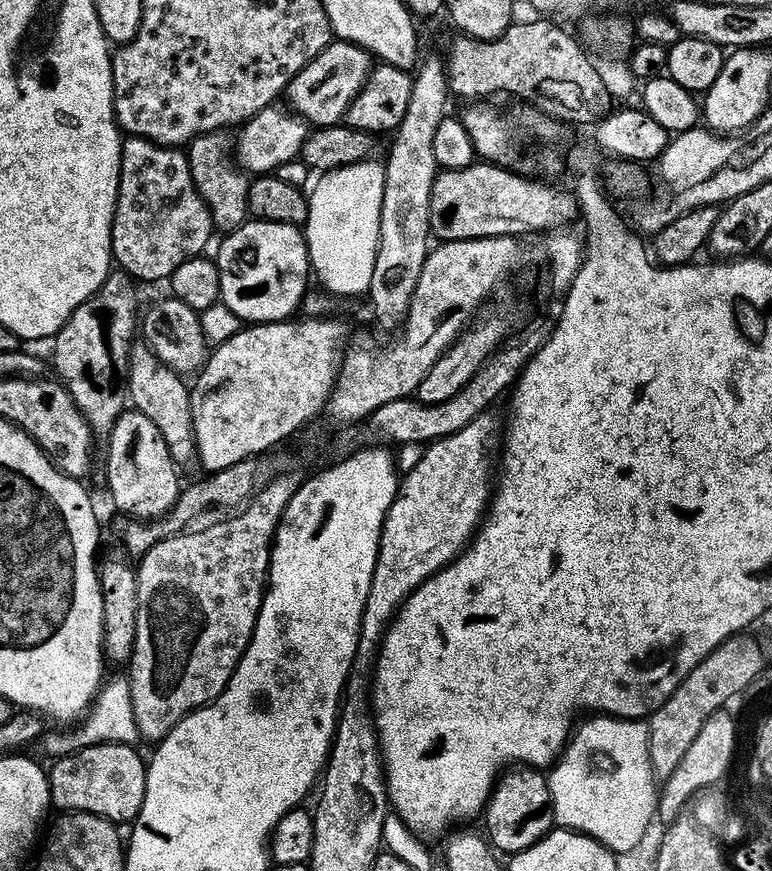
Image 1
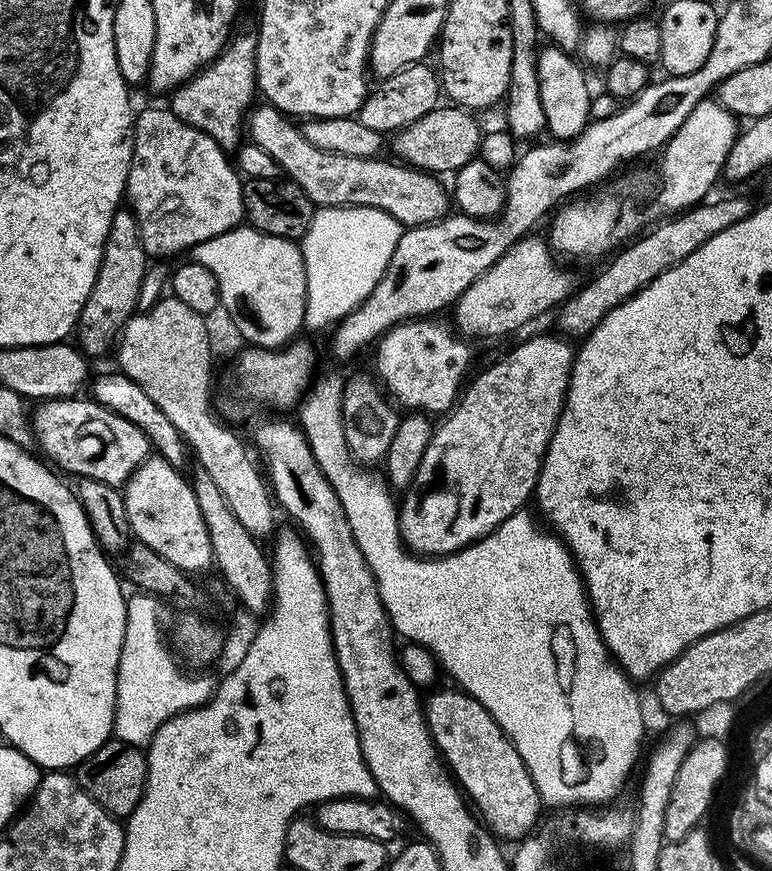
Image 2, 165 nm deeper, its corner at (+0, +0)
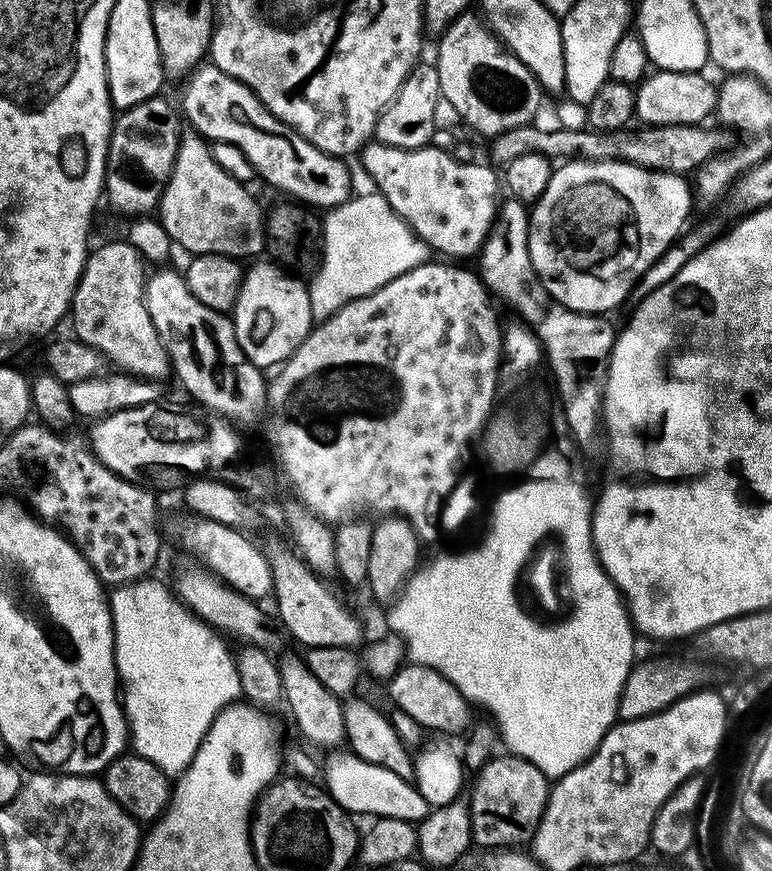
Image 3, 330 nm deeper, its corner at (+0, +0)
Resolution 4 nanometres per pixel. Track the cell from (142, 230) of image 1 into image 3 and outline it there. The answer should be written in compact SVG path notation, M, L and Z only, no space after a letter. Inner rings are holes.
M184 134L181 135L180 145L178 146L178 154L176 155L176 161L174 162L174 170L170 174L168 179L168 185L164 187L164 193L160 199L160 206L158 209L158 219L161 226L166 230L169 241L173 245L181 244L182 247L188 251L188 254L195 254L201 256L207 252L213 252L214 254L222 254L223 256L231 256L233 258L245 258L244 256L256 256L261 251L262 253L266 248L266 241L264 239L264 217L265 213L260 212L260 208L256 205L256 200L247 192L245 181L235 180L230 178L230 174L226 174L226 170L222 170L222 166L218 166L218 162L214 160L214 154L210 147L209 141L201 135L197 134Z

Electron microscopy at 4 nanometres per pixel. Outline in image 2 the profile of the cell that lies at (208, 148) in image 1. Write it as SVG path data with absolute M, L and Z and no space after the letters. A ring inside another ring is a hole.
M233 35L211 64L201 68L171 93L170 107L182 122L210 134L221 146L229 146L241 139L240 123L245 123L246 113L254 104L252 99L257 99L257 96L256 36Z

